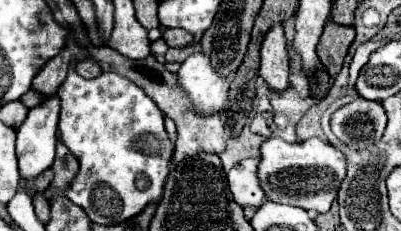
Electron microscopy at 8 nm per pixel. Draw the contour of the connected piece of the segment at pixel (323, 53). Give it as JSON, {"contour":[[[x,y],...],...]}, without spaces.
{"contour":[[[332,20],[326,22],[324,34],[318,44],[318,58],[332,78],[336,78],[340,74],[344,58],[348,54],[348,48],[352,46],[352,42],[354,42],[352,26],[340,26],[340,24],[334,24]]]}

